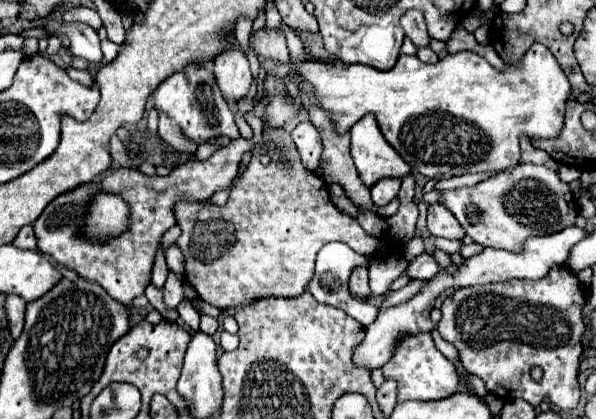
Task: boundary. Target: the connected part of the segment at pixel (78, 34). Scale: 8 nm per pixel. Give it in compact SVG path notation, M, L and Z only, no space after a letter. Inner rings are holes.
M43 19L43 29L49 35L59 35L69 39L69 49L75 57L87 59L89 63L99 63L103 59L99 47L99 35L93 27L85 23L65 23L55 19Z

